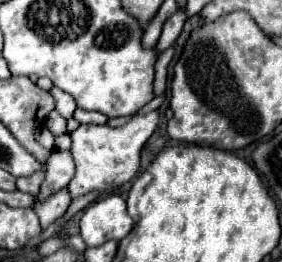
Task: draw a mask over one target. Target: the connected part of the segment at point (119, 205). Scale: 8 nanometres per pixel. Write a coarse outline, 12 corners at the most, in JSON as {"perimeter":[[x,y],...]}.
{"perimeter":[[108,194],[80,220],[88,246],[122,240],[132,228],[126,202]]}

